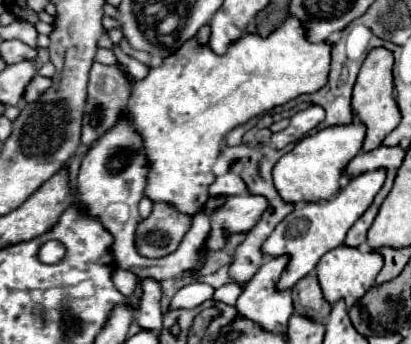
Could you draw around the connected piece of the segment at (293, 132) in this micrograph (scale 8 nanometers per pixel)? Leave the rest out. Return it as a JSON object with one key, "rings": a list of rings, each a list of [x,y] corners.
{"rings":[[[309,106],[309,108],[301,110],[301,112],[297,112],[291,118],[291,122],[289,122],[289,126],[285,130],[281,130],[281,132],[277,132],[277,134],[271,136],[273,148],[281,150],[287,144],[299,142],[307,132],[311,132],[315,126],[319,126],[323,122],[323,118],[325,118],[325,112],[319,106]]]}

